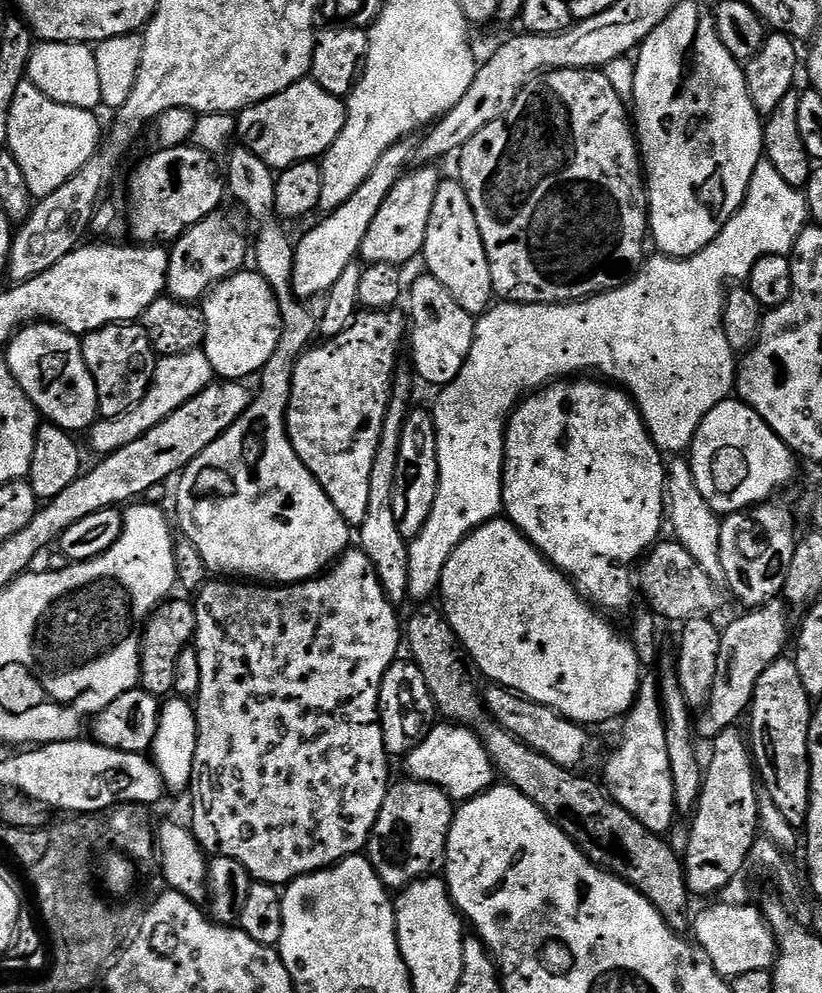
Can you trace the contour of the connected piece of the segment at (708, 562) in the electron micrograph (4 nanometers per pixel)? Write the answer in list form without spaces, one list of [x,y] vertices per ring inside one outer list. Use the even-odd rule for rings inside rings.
[[[676,458],[676,460],[667,465],[666,468],[666,516],[670,521],[670,528],[672,524],[672,532],[671,534],[674,537],[674,540],[680,543],[682,546],[686,548],[686,550],[690,554],[690,558],[694,558],[694,562],[698,562],[698,566],[702,566],[702,570],[706,570],[706,574],[710,577],[710,582],[714,582],[716,585],[720,586],[724,584],[724,579],[726,578],[726,570],[722,570],[722,526],[720,525],[721,517],[712,509],[710,506],[710,502],[706,502],[706,498],[702,498],[702,490],[698,490],[698,482],[694,482],[694,470],[692,469],[691,463],[687,459],[684,458]]]

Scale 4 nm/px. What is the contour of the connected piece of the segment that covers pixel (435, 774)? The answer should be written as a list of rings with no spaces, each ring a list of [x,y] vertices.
[[[452,722],[437,723],[430,730],[430,734],[426,734],[426,738],[422,738],[422,742],[418,742],[418,746],[408,752],[406,763],[407,775],[411,779],[444,789],[453,802],[473,800],[480,793],[487,792],[498,776],[490,754],[484,749],[475,732]]]

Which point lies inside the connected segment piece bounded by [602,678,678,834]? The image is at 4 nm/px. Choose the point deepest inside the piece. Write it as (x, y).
(637, 776)

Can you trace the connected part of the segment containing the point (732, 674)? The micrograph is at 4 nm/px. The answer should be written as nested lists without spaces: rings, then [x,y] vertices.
[[[780,602],[762,604],[758,608],[745,611],[745,616],[738,617],[728,629],[725,627],[721,631],[718,674],[714,674],[714,686],[702,712],[704,717],[701,720],[699,717],[694,724],[695,735],[701,741],[711,741],[718,734],[722,734],[722,730],[739,725],[743,716],[745,719],[752,706],[754,686],[758,678],[762,678],[766,666],[785,655],[784,647],[787,644],[789,647],[787,610],[789,611]]]

